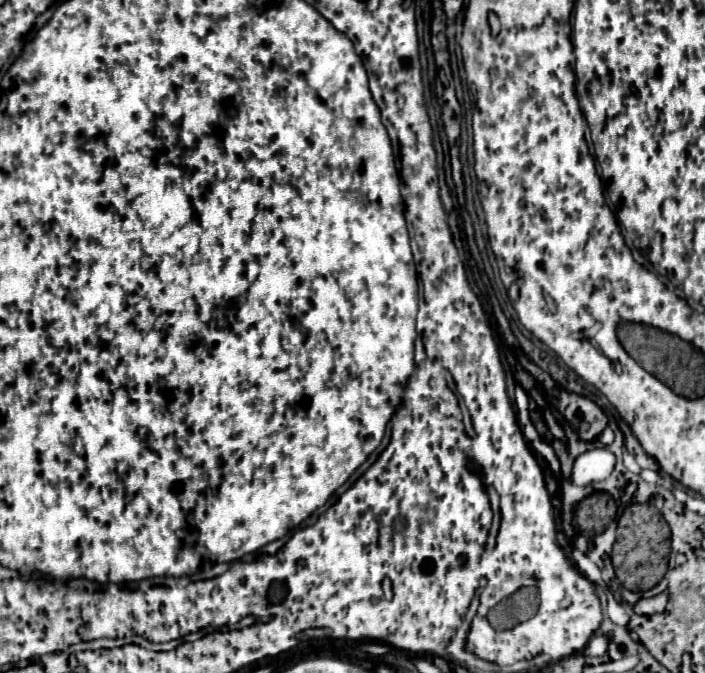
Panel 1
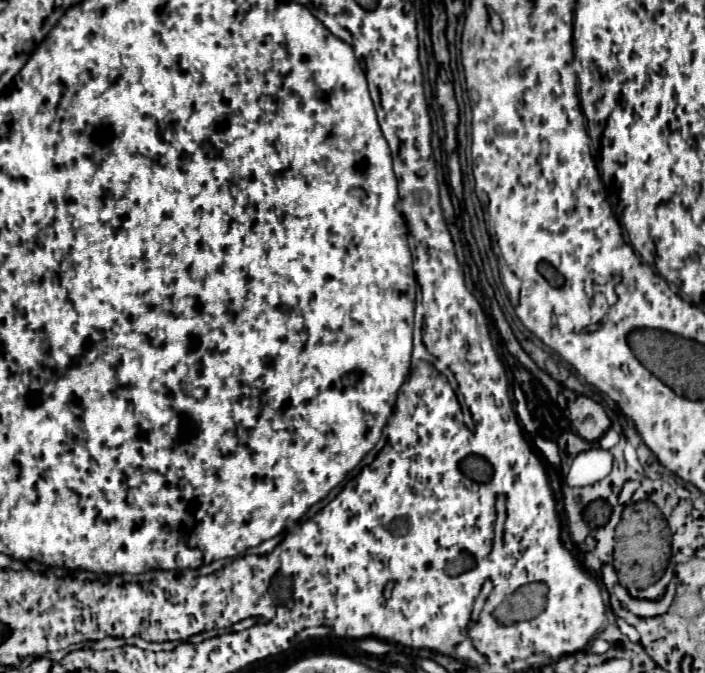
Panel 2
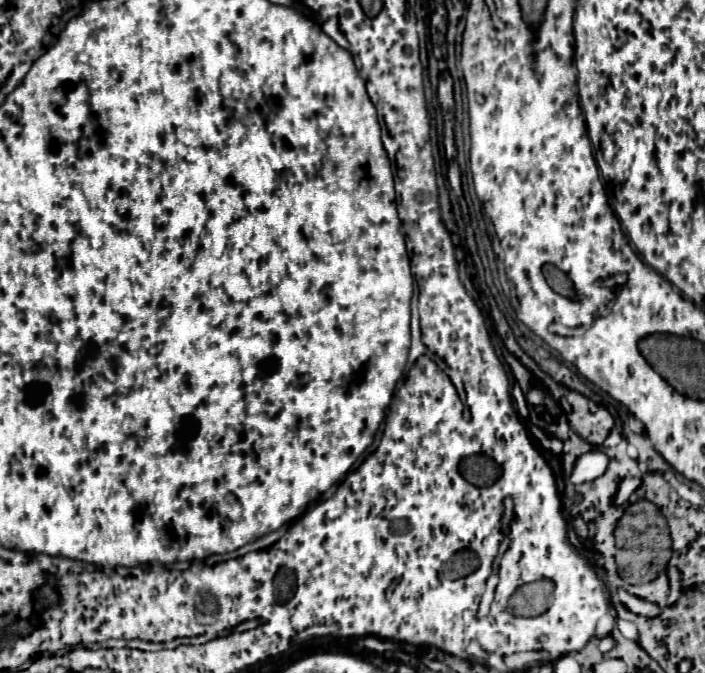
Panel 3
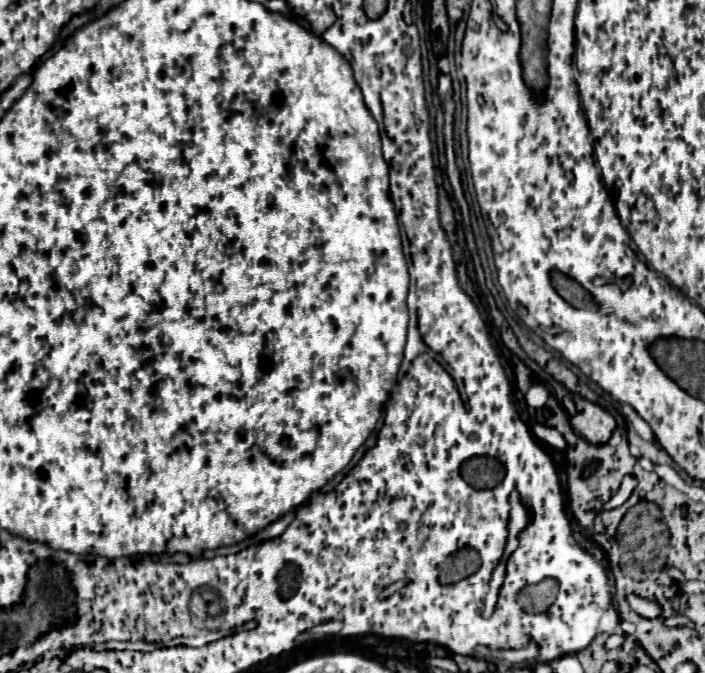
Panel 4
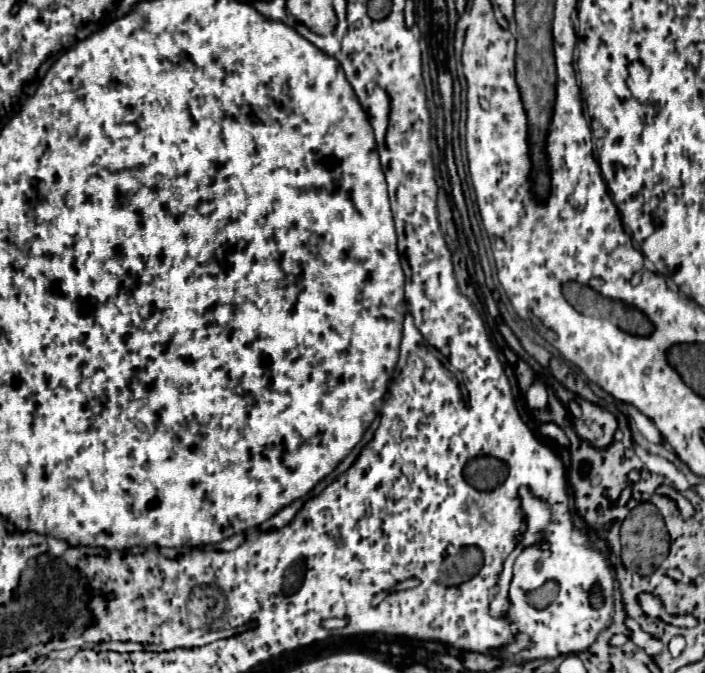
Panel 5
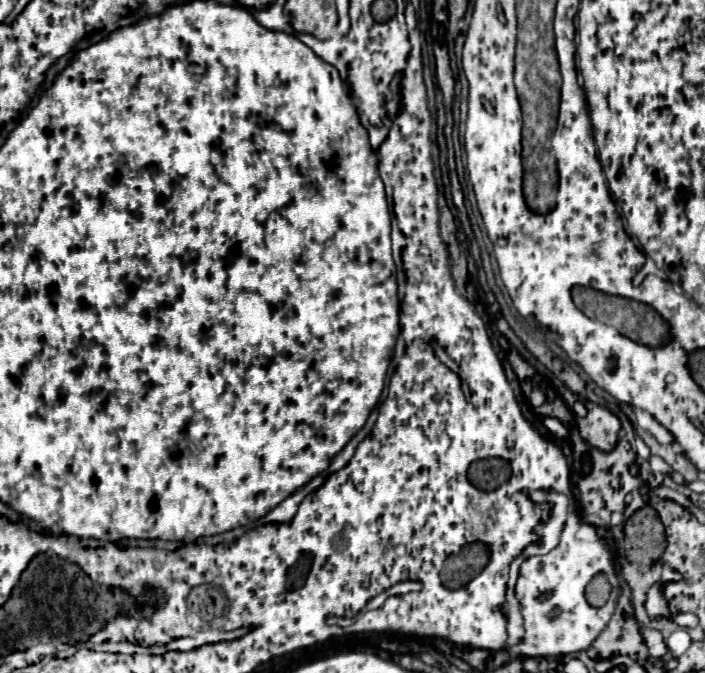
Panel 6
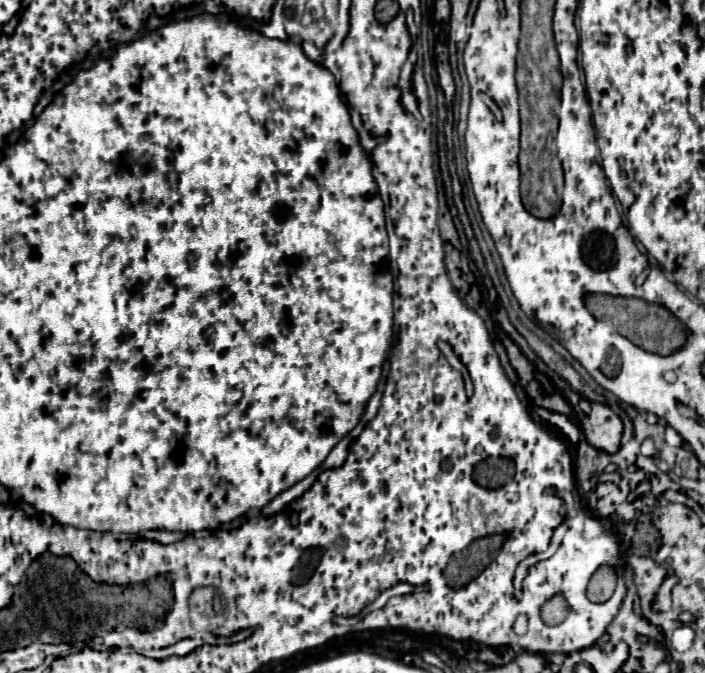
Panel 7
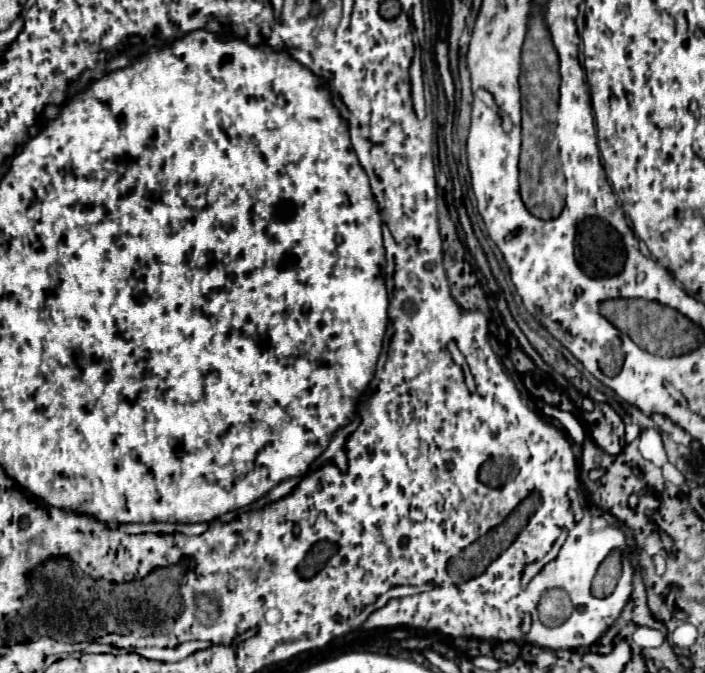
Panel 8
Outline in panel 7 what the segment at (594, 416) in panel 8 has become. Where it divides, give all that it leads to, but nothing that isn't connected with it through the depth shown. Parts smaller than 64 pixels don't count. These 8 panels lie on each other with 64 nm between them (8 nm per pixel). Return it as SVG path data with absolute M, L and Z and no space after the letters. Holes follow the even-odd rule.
M592 402L592 412L584 418L584 434L594 448L614 454L620 448L622 420L610 410L608 404Z

